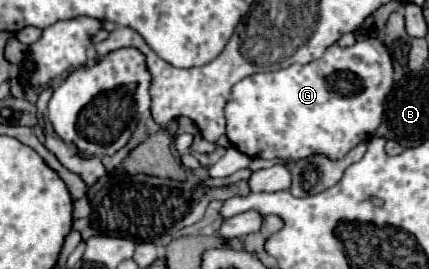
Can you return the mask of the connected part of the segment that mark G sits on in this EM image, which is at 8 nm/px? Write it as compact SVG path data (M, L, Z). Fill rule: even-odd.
M369 37L352 47L332 45L324 57L306 63L290 65L270 73L254 73L234 85L226 103L226 135L230 143L248 157L262 159L302 159L312 153L328 157L344 157L352 147L374 137L382 117L386 95L394 88L392 59L379 38Z

